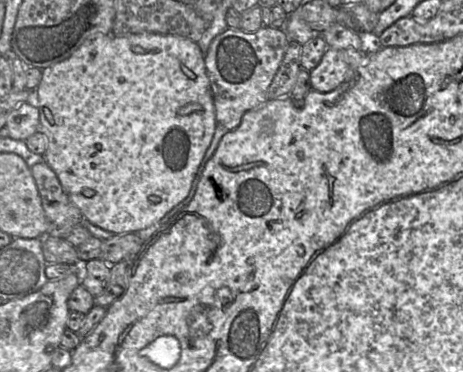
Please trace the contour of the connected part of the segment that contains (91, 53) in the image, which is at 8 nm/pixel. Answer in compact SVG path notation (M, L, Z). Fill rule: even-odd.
M147 32L129 35L96 34L89 37L67 59L42 69L42 79L35 89L35 104L39 110L39 131L47 139L44 160L56 173L70 201L81 211L84 220L113 235L135 233L164 220L186 199L217 124L204 56L198 43L180 35Z

